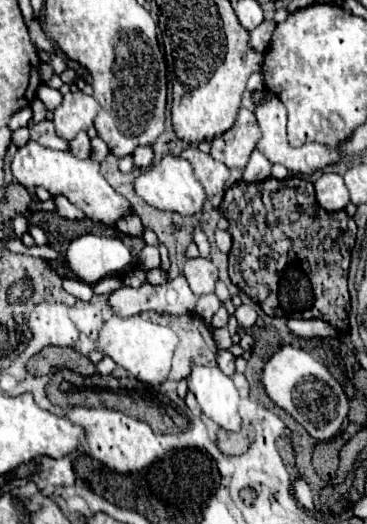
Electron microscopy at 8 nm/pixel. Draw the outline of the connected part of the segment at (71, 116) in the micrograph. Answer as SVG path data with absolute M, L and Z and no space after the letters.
M68 92L62 100L62 104L54 110L54 126L56 134L62 140L72 140L76 138L78 132L88 130L98 114L100 106L98 102L84 94L84 92Z

